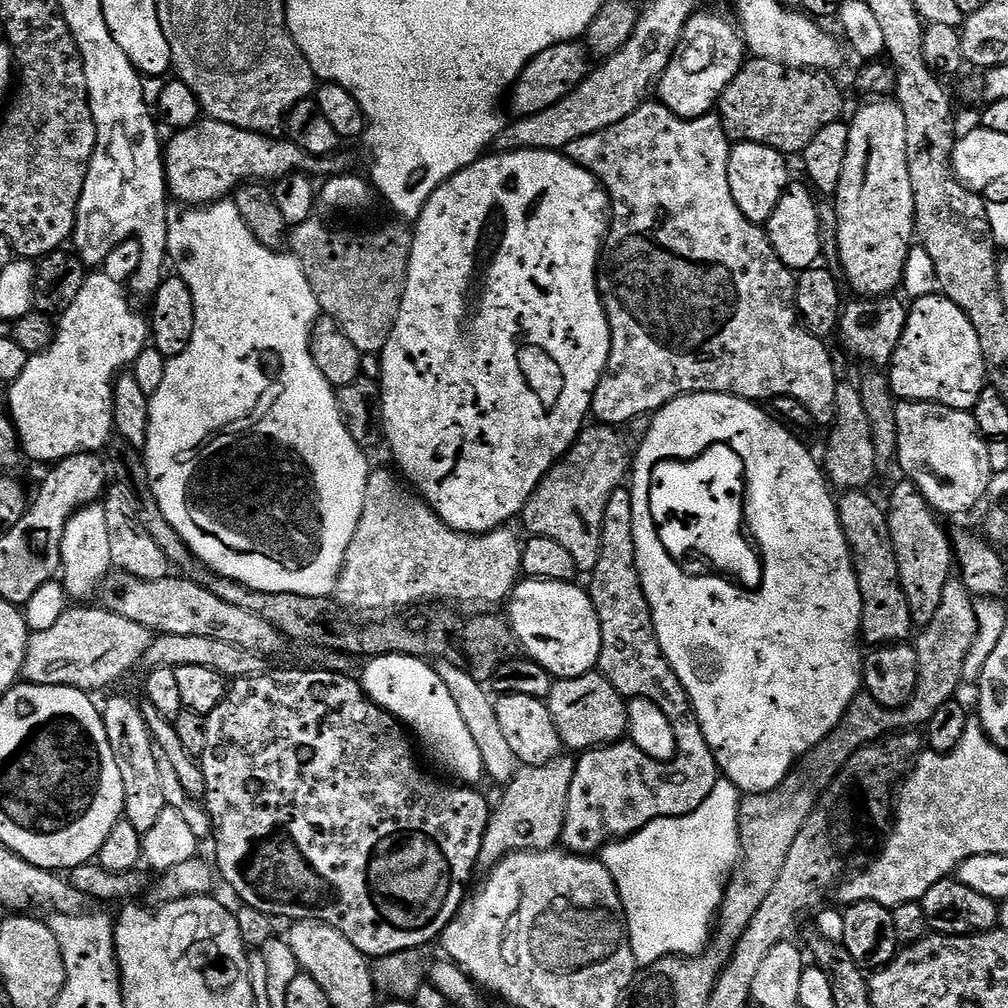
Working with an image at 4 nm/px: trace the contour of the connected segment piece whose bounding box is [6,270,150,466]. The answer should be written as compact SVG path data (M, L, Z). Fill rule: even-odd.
M96 270L85 275L78 298L59 317L56 338L43 352L29 355L26 370L7 389L8 411L16 423L16 433L29 461L41 460L44 466L57 460L65 460L83 452L103 453L108 439L113 439L112 403L116 378L121 372L131 369L138 354L149 347L150 324L132 305L133 297L112 276Z

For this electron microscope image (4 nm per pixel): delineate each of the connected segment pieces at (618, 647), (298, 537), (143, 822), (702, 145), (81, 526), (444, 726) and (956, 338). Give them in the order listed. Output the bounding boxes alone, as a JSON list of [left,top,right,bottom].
[[560,486,722,857],[142,198,370,597],[102,696,169,836],[566,102,838,426],[60,503,113,602],[362,656,486,786],[886,294,988,412]]

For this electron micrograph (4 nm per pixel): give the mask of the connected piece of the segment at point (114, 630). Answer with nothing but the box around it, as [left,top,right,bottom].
[23,606,154,694]

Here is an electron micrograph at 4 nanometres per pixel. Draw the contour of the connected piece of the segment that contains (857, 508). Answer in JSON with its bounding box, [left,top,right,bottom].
[836,490,914,646]

